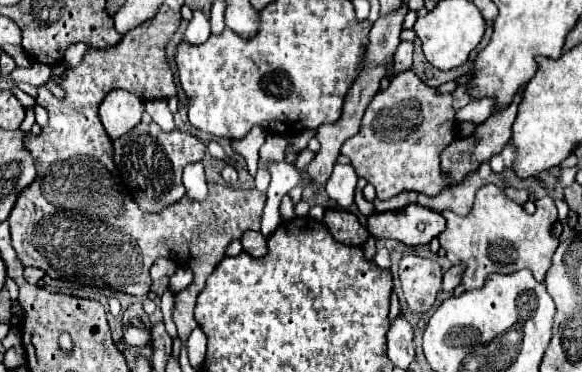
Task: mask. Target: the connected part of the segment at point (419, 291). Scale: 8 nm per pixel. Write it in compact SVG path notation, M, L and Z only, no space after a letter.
M404 256L400 260L400 282L412 312L430 310L442 288L442 268L438 262L420 256Z

